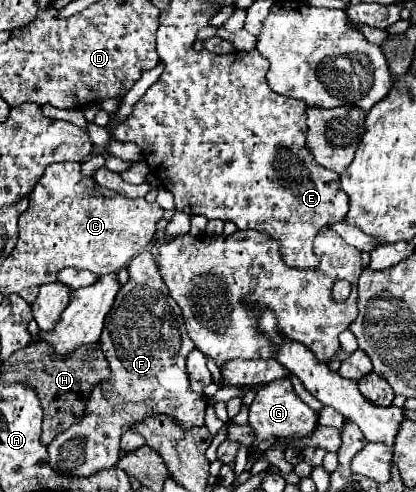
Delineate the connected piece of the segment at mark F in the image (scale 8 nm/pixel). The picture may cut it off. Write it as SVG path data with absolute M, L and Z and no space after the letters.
M150 252L136 256L128 266L128 274L130 274L130 280L118 290L114 306L108 312L108 318L104 322L104 330L100 336L100 346L110 364L112 376L90 392L86 408L84 408L84 416L80 418L80 422L60 432L60 436L56 436L52 444L48 446L50 466L54 470L60 470L60 474L88 476L88 474L94 474L96 470L116 466L116 462L120 460L120 436L132 430L138 422L144 422L148 416L160 416L160 414L170 416L172 420L176 420L176 424L182 430L204 426L206 398L196 394L190 388L188 374L186 374L186 356L190 354L190 350L194 350L194 346L184 330L180 306L176 306L176 302L170 298L164 282L160 282L160 274L156 270L156 262Z

